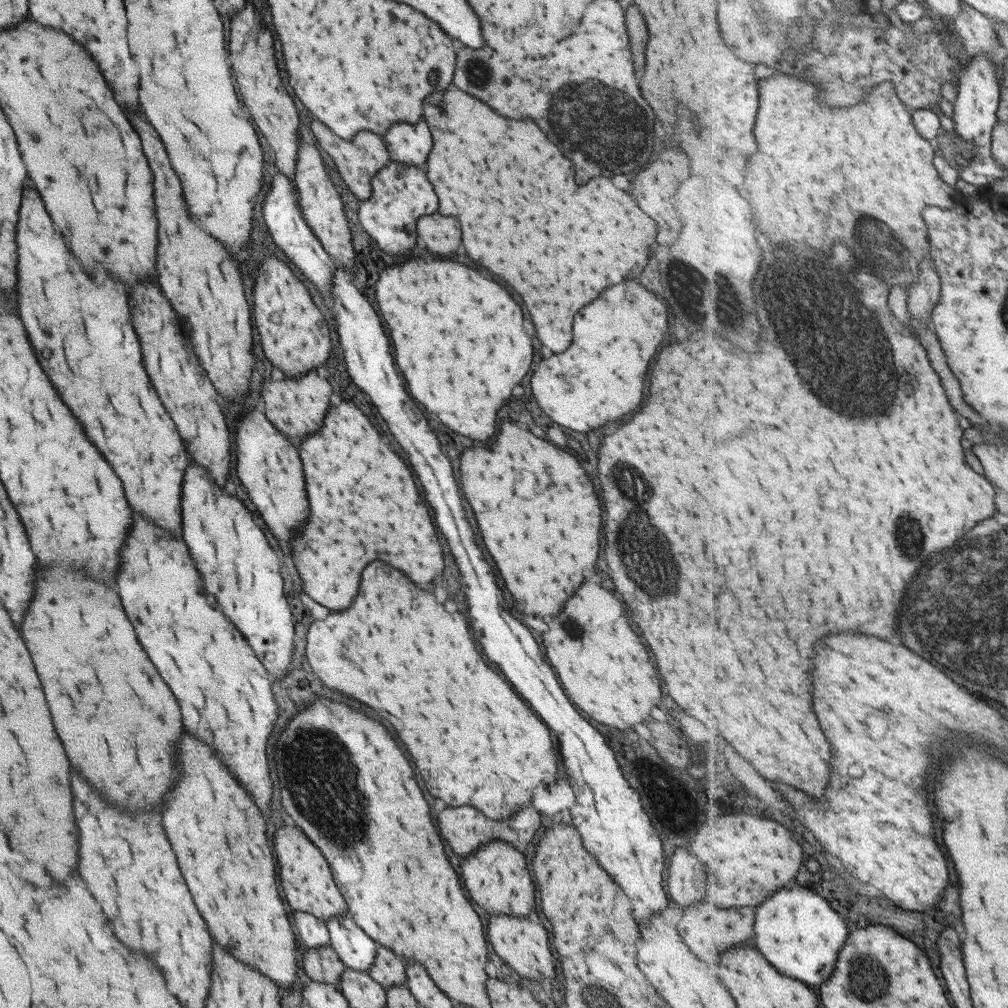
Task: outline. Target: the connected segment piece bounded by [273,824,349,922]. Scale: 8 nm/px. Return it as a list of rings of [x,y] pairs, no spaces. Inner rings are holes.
[[[282,825],[276,831],[274,848],[278,856],[278,876],[282,890],[286,894],[286,900],[291,908],[297,912],[313,914],[320,920],[329,920],[335,914],[347,914],[349,912],[347,902],[342,896],[341,890],[336,886],[332,871],[327,859],[308,838],[296,828],[296,826]]]

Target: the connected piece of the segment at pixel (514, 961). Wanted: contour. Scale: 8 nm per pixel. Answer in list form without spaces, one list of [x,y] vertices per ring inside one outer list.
[[[495,914],[489,917],[488,941],[496,950],[494,954],[504,960],[514,972],[518,972],[522,978],[528,980],[554,980],[554,956],[548,942],[548,932],[538,924],[532,922],[528,916],[508,916],[507,914]]]

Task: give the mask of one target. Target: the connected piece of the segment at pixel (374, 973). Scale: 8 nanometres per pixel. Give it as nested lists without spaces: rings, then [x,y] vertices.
[[[377,944],[377,953],[372,969],[368,971],[370,976],[378,984],[386,989],[392,985],[406,984],[407,976],[405,967],[400,958],[396,958],[394,952],[390,952],[389,948]]]

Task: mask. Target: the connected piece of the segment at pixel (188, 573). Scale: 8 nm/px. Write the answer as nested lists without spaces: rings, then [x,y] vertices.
[[[133,512],[132,516],[132,527],[130,538],[128,542],[124,544],[124,554],[122,554],[122,566],[120,566],[120,574],[116,574],[118,578],[118,594],[120,594],[120,600],[122,600],[122,606],[130,618],[130,622],[134,624],[134,630],[136,630],[136,636],[142,644],[142,648],[146,650],[148,658],[154,662],[154,666],[158,668],[160,676],[166,680],[166,684],[170,686],[170,690],[174,692],[178,704],[180,704],[180,710],[182,710],[182,718],[184,718],[184,728],[198,740],[206,742],[214,752],[220,754],[222,762],[228,766],[228,770],[236,776],[236,780],[252,794],[256,806],[260,808],[260,812],[264,814],[264,818],[270,816],[270,798],[272,798],[272,780],[270,780],[270,770],[268,770],[268,758],[266,758],[266,742],[268,742],[268,736],[276,724],[276,718],[278,718],[278,706],[274,702],[274,696],[272,696],[272,688],[270,688],[271,679],[268,680],[268,674],[264,670],[264,666],[258,662],[256,654],[250,650],[248,641],[244,640],[242,633],[238,630],[226,617],[223,612],[218,610],[216,602],[212,602],[212,594],[206,594],[204,596],[204,590],[200,588],[200,576],[198,576],[198,570],[194,566],[194,561],[190,560],[188,556],[189,550],[185,540],[182,536],[171,536],[167,530],[156,527],[154,524],[150,524],[141,512]]]

